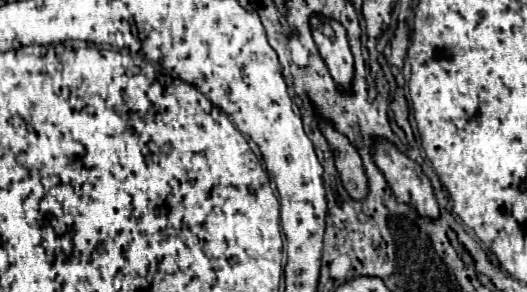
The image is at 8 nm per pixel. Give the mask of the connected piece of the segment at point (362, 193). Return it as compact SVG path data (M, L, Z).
M320 124L320 130L332 148L334 164L338 168L346 192L354 200L364 200L368 196L368 180L366 180L360 154L356 152L356 148L352 148L352 144L348 144L348 138L344 134L332 128L332 124Z

